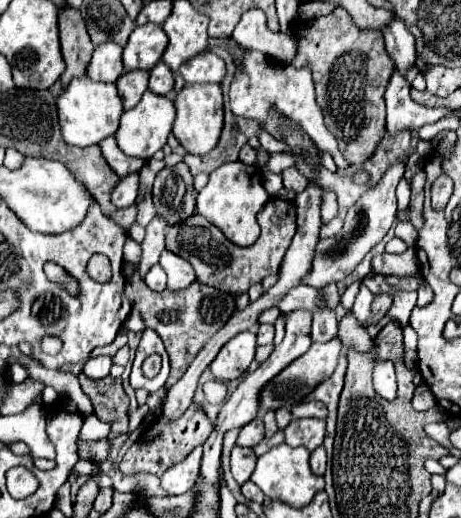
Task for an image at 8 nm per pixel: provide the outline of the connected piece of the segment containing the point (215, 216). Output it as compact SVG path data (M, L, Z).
M227 162L211 172L207 186L197 196L197 212L215 224L227 240L237 246L249 246L259 238L259 224L255 220L257 212L267 204L269 196L263 188L261 174L257 166L247 166L243 162Z

